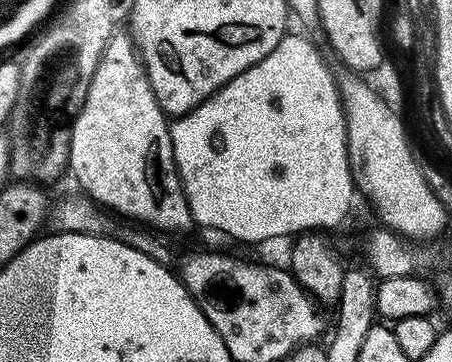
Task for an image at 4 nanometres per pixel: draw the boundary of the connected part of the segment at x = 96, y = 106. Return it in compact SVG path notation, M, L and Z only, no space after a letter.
M118 33L103 49L95 77L91 77L91 89L87 89L81 112L73 119L68 170L71 175L73 171L74 181L86 191L82 192L94 204L102 208L110 207L127 219L134 219L134 224L161 233L194 230L193 214L175 165L170 126L170 120L151 89L145 66L137 55L132 38L128 34Z

